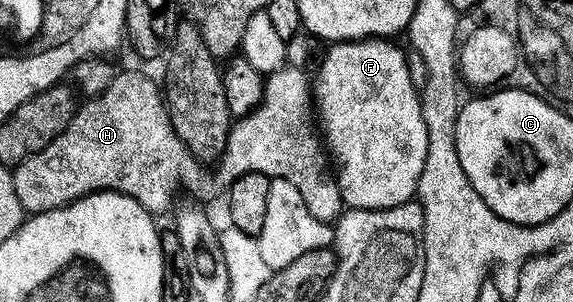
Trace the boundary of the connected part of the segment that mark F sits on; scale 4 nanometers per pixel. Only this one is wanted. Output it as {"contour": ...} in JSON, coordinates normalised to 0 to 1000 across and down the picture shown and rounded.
{"contour":[[[616,129],[579,139],[569,159],[555,238],[546,262],[546,341],[553,358],[555,404],[560,411],[560,447],[567,464],[569,497],[581,530],[583,563],[588,570],[592,636],[607,689],[672,692],[719,669],[731,626],[735,560],[742,560],[742,507],[749,493],[749,454],[742,440],[742,387],[735,387],[735,315],[728,298],[728,275],[717,265],[717,235],[710,225],[710,195],[703,185],[702,162],[688,156],[686,146],[688,139],[674,129]]]}

